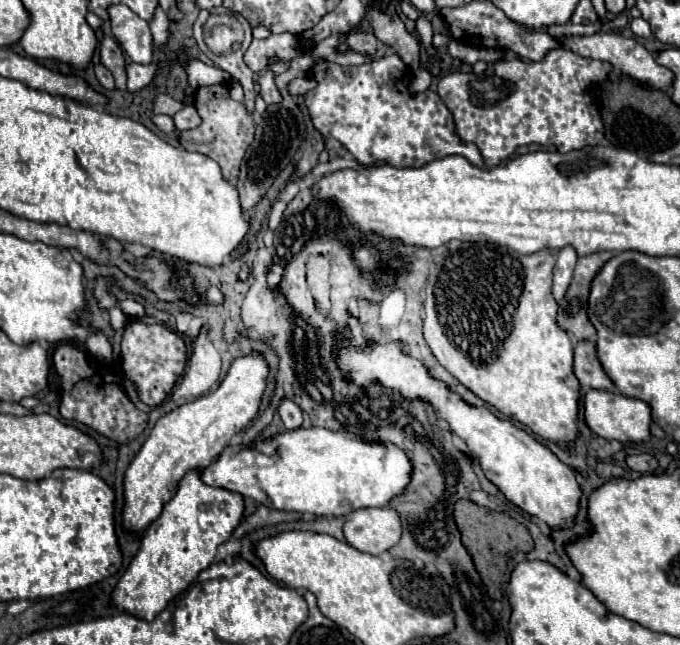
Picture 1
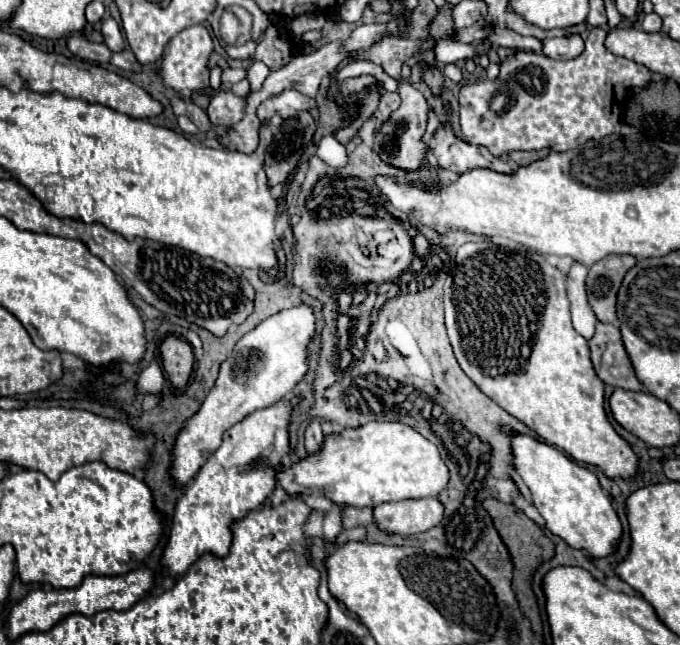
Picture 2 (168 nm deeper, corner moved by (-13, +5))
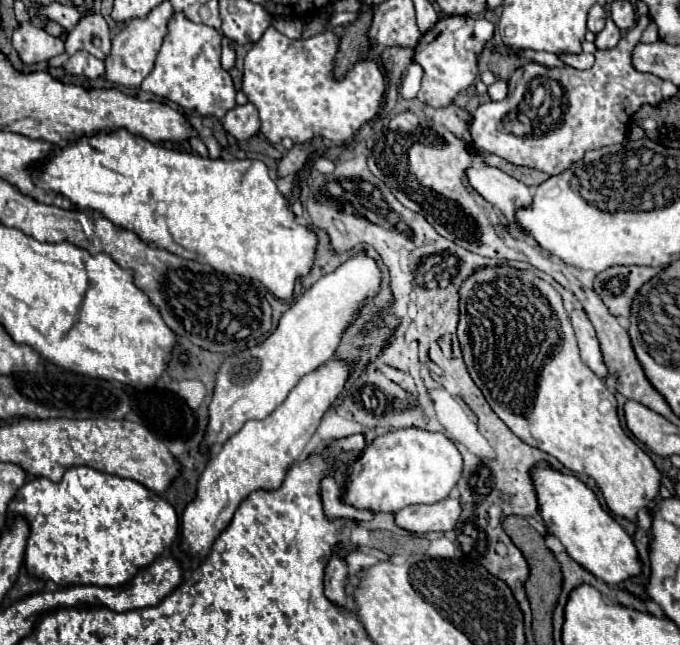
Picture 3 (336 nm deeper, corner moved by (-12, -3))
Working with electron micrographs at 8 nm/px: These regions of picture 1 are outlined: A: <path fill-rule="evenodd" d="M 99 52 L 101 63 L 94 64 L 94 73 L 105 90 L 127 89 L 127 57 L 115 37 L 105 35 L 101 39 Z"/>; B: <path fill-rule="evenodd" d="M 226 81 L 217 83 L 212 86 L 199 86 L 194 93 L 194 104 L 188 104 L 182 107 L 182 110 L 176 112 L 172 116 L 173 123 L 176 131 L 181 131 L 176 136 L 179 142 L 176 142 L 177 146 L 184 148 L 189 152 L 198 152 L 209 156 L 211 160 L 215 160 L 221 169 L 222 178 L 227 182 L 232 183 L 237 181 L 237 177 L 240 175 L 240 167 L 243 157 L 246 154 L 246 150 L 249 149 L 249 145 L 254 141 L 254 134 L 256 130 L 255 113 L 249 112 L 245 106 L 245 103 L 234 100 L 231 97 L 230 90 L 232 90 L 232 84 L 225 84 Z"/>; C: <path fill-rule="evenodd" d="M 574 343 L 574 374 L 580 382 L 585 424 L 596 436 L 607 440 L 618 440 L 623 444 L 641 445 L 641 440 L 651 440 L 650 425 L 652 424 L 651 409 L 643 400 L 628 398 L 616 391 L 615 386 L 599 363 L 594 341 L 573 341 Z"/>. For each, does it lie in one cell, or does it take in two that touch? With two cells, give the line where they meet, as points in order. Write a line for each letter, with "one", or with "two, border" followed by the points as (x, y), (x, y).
A: two, border (101, 63), (110, 71), (116, 88)
B: two, border (193, 104), (200, 117), (200, 121), (195, 127), (181, 131)
C: two, border (582, 390), (595, 388), (615, 391)

